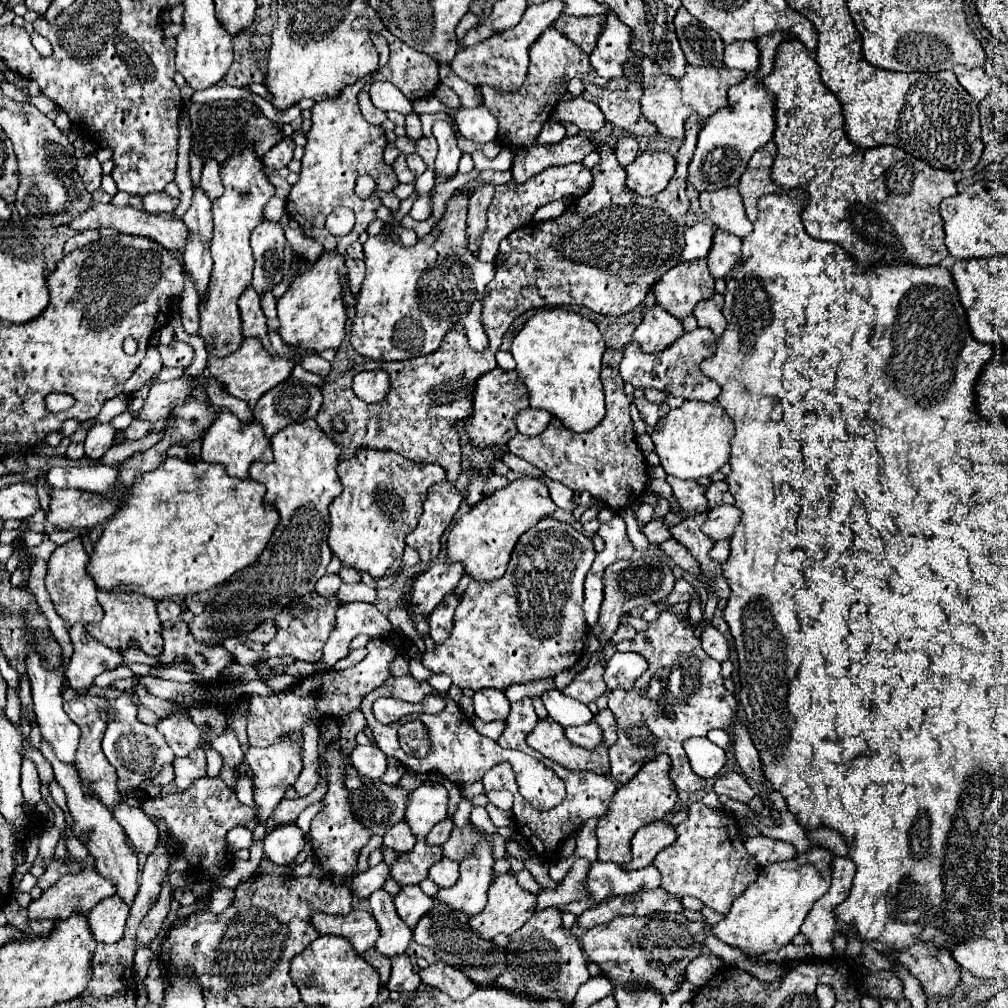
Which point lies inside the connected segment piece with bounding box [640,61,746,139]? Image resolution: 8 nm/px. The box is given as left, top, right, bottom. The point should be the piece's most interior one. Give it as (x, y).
(667, 103)

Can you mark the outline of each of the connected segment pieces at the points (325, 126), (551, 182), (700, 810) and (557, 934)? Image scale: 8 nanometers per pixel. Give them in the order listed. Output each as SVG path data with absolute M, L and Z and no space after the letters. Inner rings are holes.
M346 87L338 99L328 99L324 103L314 105L312 129L306 135L308 143L304 147L300 179L292 187L288 201L286 201L286 213L300 223L306 237L314 239L316 243L320 243L322 247L326 247L332 253L344 255L352 295L356 295L360 291L360 283L364 279L364 269L362 269L362 261L354 261L346 255L346 247L350 243L354 243L362 231L368 229L368 225L376 219L376 209L382 203L378 197L370 197L370 201L362 201L354 193L356 179L360 175L370 175L376 183L382 183L382 189L386 193L390 193L398 185L392 165L386 165L382 161L382 153L386 147L384 131L380 127L370 125L362 117L362 113L358 109L358 101L356 101L358 89L360 87ZM338 205L350 207L356 213L356 225L354 225L352 233L346 237L334 237L324 227L326 215L332 213L332 209L336 209Z
M570 163L570 165L562 165L562 167L548 167L522 185L516 185L510 181L510 183L494 187L494 197L492 197L492 203L488 205L488 229L480 239L480 255L478 255L480 261L492 263L498 253L500 241L504 237L508 237L512 231L528 225L538 207L542 207L550 201L558 201L558 199L582 197L584 193L588 193L592 181L594 181L594 177L588 167L584 167L582 163Z
M696 801L690 805L688 821L680 823L676 831L678 839L654 859L654 865L662 873L660 887L676 897L692 895L716 913L726 915L732 901L756 881L760 871L756 859L744 851L740 825L724 809L710 809L702 801Z
M556 907L536 911L520 931L510 935L506 945L506 971L492 985L516 991L516 995L532 995L532 999L560 999L570 1005L582 983L590 979L586 957L576 935L562 925L562 911Z

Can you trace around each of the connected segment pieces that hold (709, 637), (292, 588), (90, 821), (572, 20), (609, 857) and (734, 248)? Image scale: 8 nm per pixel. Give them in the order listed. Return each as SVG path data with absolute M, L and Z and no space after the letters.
M712 625L702 627L700 639L702 639L704 651L706 651L712 659L716 659L716 661L720 661L720 663L722 663L722 661L728 661L728 657L730 657L728 643L726 643L724 635L722 635L716 627L712 627Z
M314 419L284 427L270 439L270 443L274 461L268 465L254 463L250 467L250 477L266 487L264 503L276 507L280 521L258 561L232 575L214 601L206 603L206 613L196 615L188 623L192 637L210 647L224 645L224 639L228 637L242 641L244 633L274 619L276 613L292 601L312 593L316 581L326 573L326 565L332 559L326 541L330 521L328 505L342 491L336 473L340 447L320 431Z
M42 743L42 755L50 761L52 769L54 769L54 777L56 781L60 783L60 787L64 787L66 791L66 803L68 803L68 809L74 817L74 835L80 835L82 831L88 831L88 851L90 855L96 859L96 871L108 879L110 883L116 885L116 895L120 899L124 899L124 903L128 907L132 907L134 903L134 897L140 889L138 885L138 859L134 855L134 851L130 849L130 845L126 845L126 835L124 835L124 829L114 821L112 813L102 805L98 803L98 799L94 797L86 797L82 793L82 783L80 783L80 775L76 771L76 767L70 767L66 763L60 763L52 751L52 747L48 747L48 743Z
M560 15L554 23L554 29L560 31L572 43L576 43L584 53L592 53L596 47L596 39L604 31L604 23L606 15L594 15L594 17Z
M658 755L656 759L648 761L626 785L620 785L616 795L612 797L612 805L608 805L608 815L602 815L596 827L598 835L598 859L600 861L614 861L614 863L630 863L630 839L632 835L654 821L662 821L674 807L678 795L668 777L670 759L668 755Z
M718 229L714 235L714 245L706 257L710 273L716 279L724 279L728 271L740 261L740 257L742 257L742 239Z

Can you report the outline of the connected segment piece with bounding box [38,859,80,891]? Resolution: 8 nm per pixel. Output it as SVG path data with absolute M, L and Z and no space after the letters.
M52 859L52 863L46 867L46 873L38 879L38 887L42 889L42 891L46 891L46 889L50 889L62 875L66 875L66 873L74 873L74 871L78 871L80 869L80 865L76 865L76 863L68 863L68 861L62 861L62 859Z

